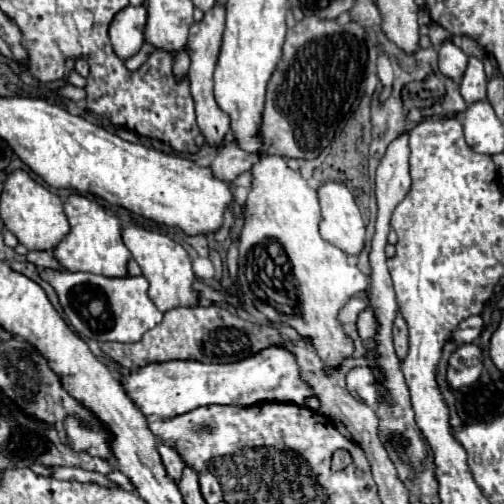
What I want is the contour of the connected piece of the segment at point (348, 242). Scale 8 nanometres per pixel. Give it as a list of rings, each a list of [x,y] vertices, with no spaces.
[[[325,182],[319,188],[319,204],[321,204],[321,236],[339,250],[343,250],[345,254],[359,256],[359,252],[365,246],[365,222],[361,218],[353,194],[347,194],[343,184]]]

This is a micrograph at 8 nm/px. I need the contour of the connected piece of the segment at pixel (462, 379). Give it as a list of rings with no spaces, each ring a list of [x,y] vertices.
[[[461,344],[449,358],[447,382],[457,392],[463,386],[471,386],[483,370],[481,350],[477,344]]]

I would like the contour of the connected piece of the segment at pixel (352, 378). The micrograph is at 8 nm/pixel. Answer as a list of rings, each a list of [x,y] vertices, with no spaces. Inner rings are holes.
[[[369,366],[365,368],[353,368],[347,374],[347,388],[353,396],[363,400],[369,408],[377,406],[377,380]]]

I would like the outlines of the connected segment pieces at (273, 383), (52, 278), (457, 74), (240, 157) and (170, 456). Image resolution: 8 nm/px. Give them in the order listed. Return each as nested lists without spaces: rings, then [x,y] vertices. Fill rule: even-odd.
[[[269,346],[251,358],[231,362],[231,364],[203,364],[197,360],[169,360],[169,362],[147,364],[147,366],[123,376],[123,386],[125,386],[127,396],[135,402],[135,406],[145,416],[157,416],[157,418],[173,418],[173,416],[179,416],[179,414],[191,412],[199,406],[209,406],[209,404],[231,404],[231,406],[253,406],[259,402],[303,404],[305,398],[313,396],[309,384],[305,384],[301,380],[297,360],[293,360],[293,354],[285,352],[285,348],[277,348],[277,346]]]
[[[41,270],[41,276],[57,290],[59,302],[73,330],[95,342],[139,342],[141,336],[163,320],[163,314],[149,300],[149,282],[143,276],[107,278],[89,272]]]
[[[445,42],[439,48],[439,70],[441,70],[441,74],[459,82],[465,74],[465,68],[467,68],[465,52],[459,46],[455,46],[453,42]]]
[[[231,140],[229,144],[225,144],[217,150],[217,158],[211,168],[219,180],[231,182],[241,172],[251,170],[251,166],[255,162],[257,162],[257,152],[245,152],[239,148],[239,144],[235,140]]]
[[[159,442],[157,452],[159,452],[159,456],[161,456],[161,462],[163,462],[163,466],[165,466],[167,476],[169,476],[175,484],[179,484],[181,474],[183,474],[183,468],[185,468],[185,464],[183,464],[181,456],[179,456],[173,448],[169,448],[169,446],[161,444],[161,442]]]

